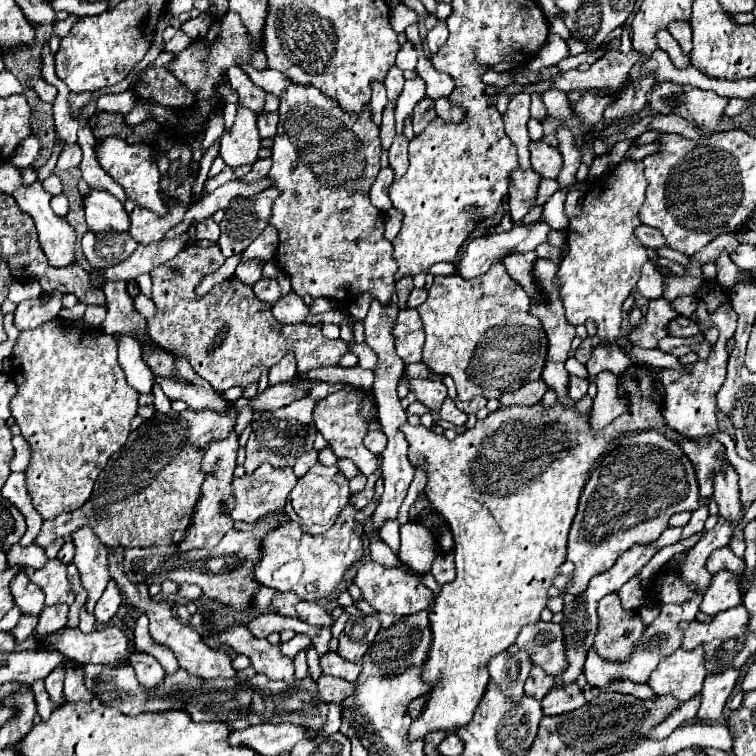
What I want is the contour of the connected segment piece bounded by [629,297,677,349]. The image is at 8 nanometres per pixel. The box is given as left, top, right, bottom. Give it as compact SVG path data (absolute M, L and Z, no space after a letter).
M651 299L647 303L647 311L643 317L643 323L631 331L629 341L645 347L645 349L655 349L657 341L667 335L667 323L677 317L677 313L669 307L667 299Z

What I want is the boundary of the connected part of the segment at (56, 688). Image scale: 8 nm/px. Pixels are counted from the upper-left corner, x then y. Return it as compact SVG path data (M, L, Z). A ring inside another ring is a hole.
M63 667L51 671L45 679L45 689L51 697L51 701L55 703L55 707L63 707L67 701L65 701L65 695L63 695L63 677L65 677L65 671Z

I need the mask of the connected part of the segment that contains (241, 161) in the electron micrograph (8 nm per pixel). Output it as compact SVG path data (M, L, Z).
M239 107L235 123L229 131L221 137L221 157L223 161L233 161L239 165L253 165L259 157L259 133L257 133L257 115L247 109Z

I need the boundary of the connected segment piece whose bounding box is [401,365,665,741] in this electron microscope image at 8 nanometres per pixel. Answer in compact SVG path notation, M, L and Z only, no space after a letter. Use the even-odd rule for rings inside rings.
M639 365L625 371L621 377L621 389L629 395L629 411L601 431L591 431L589 417L579 417L573 407L561 403L549 409L543 405L499 407L489 413L485 421L477 421L473 429L467 429L453 441L447 441L443 435L437 435L423 425L413 427L405 423L401 427L409 441L411 463L427 473L425 495L453 533L457 563L455 581L441 587L433 607L429 609L433 645L421 679L431 685L431 691L427 693L421 715L409 727L409 741L423 739L431 731L455 733L457 727L469 723L485 687L489 685L489 659L509 649L523 625L539 621L539 613L545 609L551 579L557 577L557 567L565 561L567 533L593 465L607 453L611 439L665 425L659 401L653 399L657 383L655 371L655 367Z

